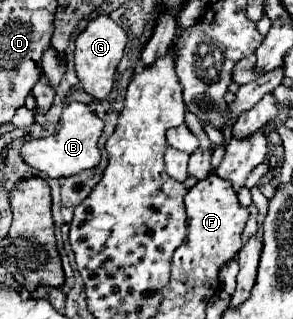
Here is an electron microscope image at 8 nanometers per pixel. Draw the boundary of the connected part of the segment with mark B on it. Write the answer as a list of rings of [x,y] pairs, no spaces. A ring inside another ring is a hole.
[[[73,101],[63,109],[59,119],[59,131],[55,135],[43,139],[31,139],[23,143],[19,153],[29,167],[43,171],[51,179],[77,175],[85,169],[93,169],[99,163],[101,153],[97,149],[97,141],[101,137],[101,131],[103,131],[103,121],[91,111],[91,107]]]

